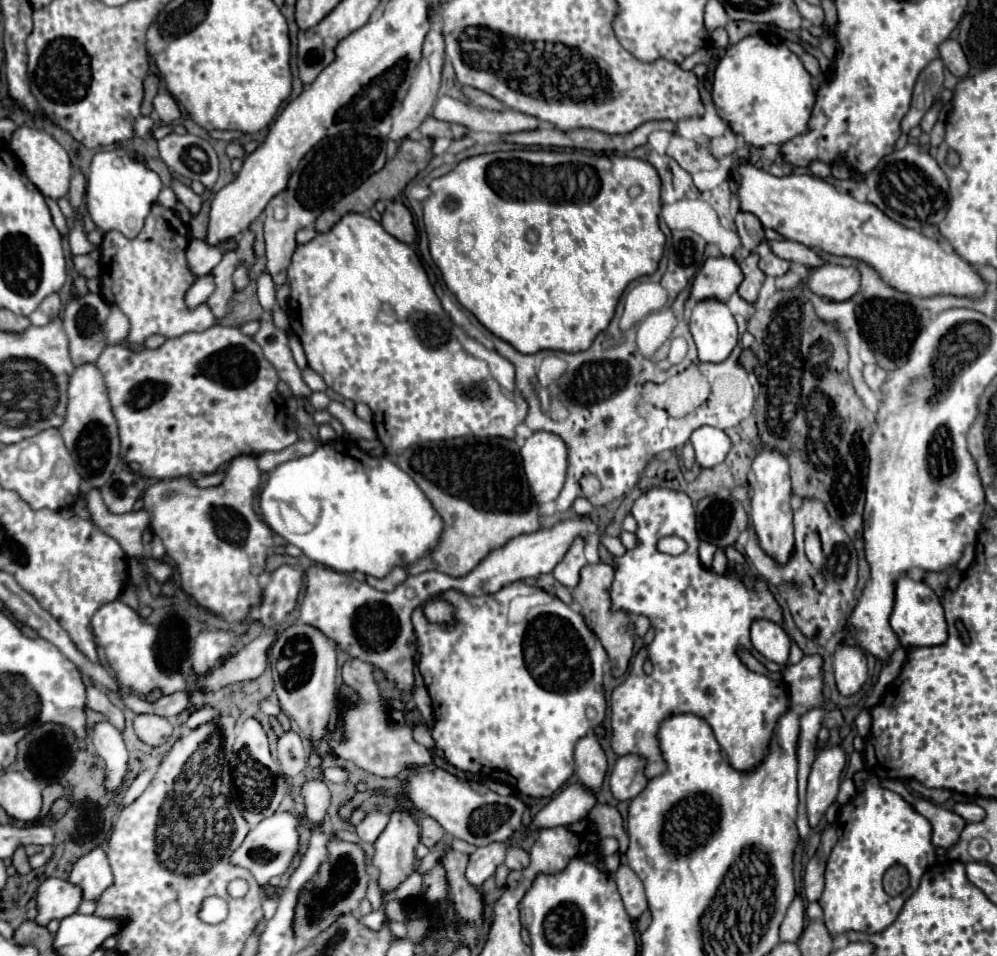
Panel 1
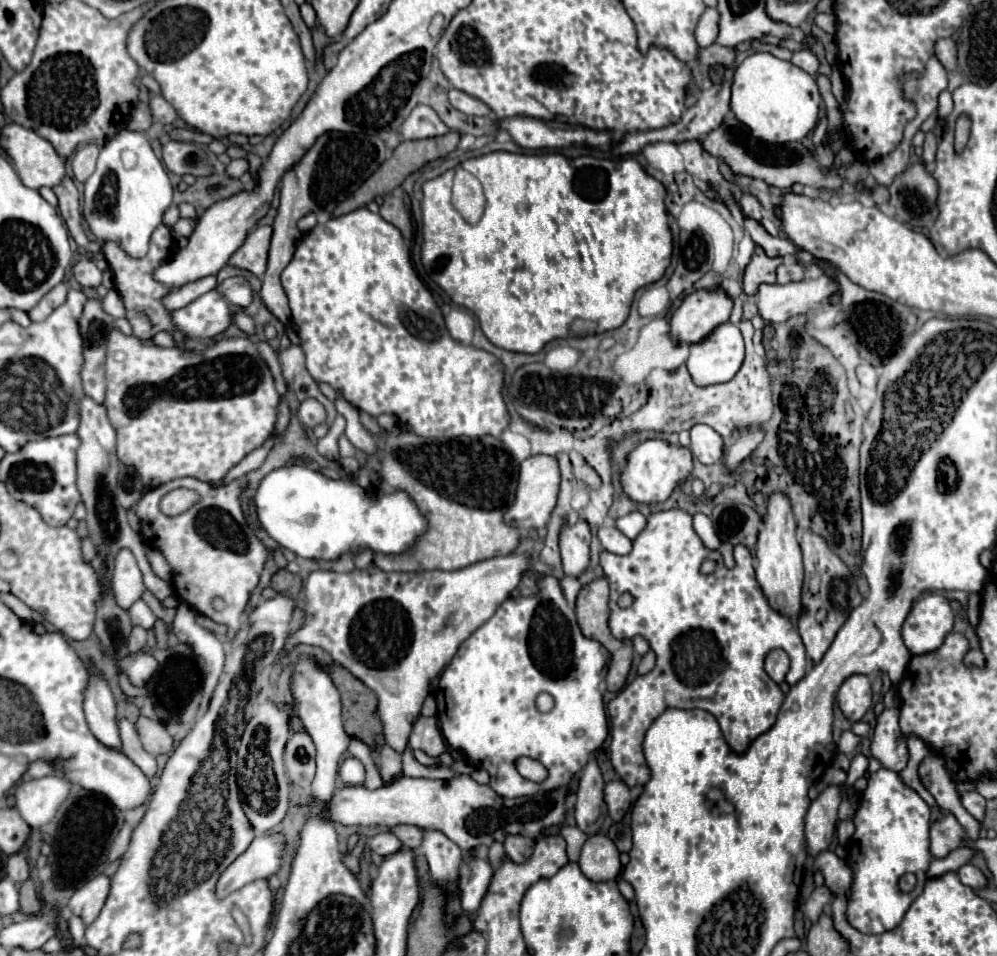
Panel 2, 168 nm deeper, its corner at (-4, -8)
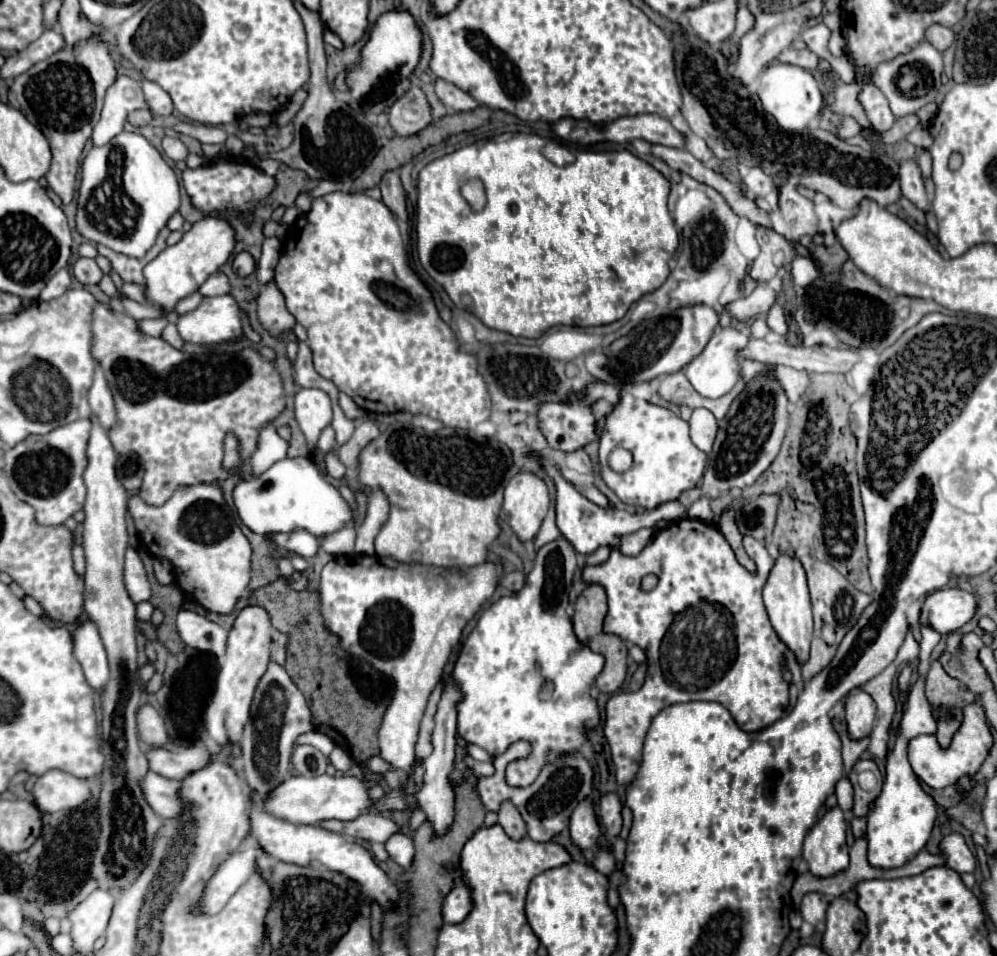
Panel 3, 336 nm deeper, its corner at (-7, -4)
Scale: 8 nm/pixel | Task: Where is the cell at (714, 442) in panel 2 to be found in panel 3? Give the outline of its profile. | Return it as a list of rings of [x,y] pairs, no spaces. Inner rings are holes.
[[[693,410],[693,416],[689,420],[691,426],[691,440],[693,444],[703,450],[709,452],[713,448],[715,442],[715,434],[717,434],[717,420],[709,410]]]

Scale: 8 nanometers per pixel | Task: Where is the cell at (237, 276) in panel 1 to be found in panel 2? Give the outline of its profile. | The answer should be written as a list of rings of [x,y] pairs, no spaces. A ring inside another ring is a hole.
[[[228,278],[220,284],[220,294],[234,306],[246,308],[252,302],[252,288],[250,284],[238,284],[236,278]]]

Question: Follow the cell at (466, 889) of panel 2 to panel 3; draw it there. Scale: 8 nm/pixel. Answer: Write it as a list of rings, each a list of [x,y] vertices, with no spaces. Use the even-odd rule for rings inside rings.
[[[463,884],[461,888],[453,888],[443,902],[443,920],[451,924],[463,922],[463,918],[471,912],[471,908],[473,908],[471,888],[467,884]]]

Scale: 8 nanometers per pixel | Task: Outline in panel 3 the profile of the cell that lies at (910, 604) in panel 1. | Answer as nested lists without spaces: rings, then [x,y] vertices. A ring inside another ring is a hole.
[[[943,588],[925,598],[919,622],[921,626],[929,626],[939,634],[949,634],[967,624],[975,616],[975,610],[977,604],[971,592]]]

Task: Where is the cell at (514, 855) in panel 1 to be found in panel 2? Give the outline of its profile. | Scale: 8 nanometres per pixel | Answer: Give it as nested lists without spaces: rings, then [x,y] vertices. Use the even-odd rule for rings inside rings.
[[[510,834],[504,840],[504,848],[506,848],[508,858],[512,858],[514,862],[524,862],[532,854],[534,840],[526,838],[526,836],[520,836],[520,834]]]

